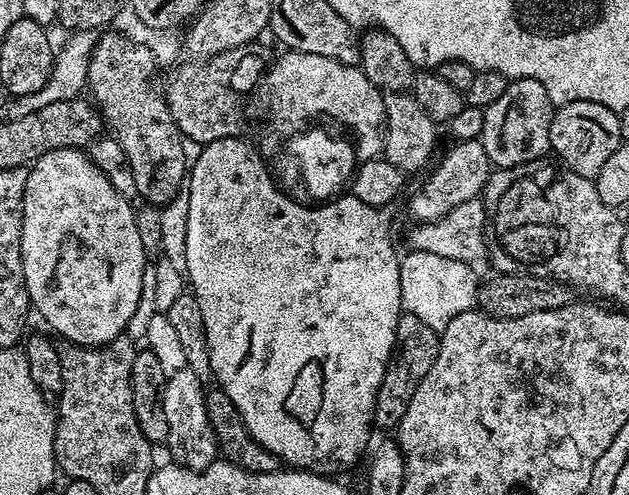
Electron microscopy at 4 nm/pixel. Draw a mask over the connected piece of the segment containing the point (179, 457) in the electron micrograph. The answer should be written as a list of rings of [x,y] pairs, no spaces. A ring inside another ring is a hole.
[[[188,367],[168,377],[162,390],[164,418],[168,418],[168,438],[165,447],[170,448],[173,463],[181,468],[189,468],[192,472],[202,472],[208,465],[219,459],[218,443],[212,434],[212,426],[208,422],[206,409],[206,392],[204,382],[192,374]]]

